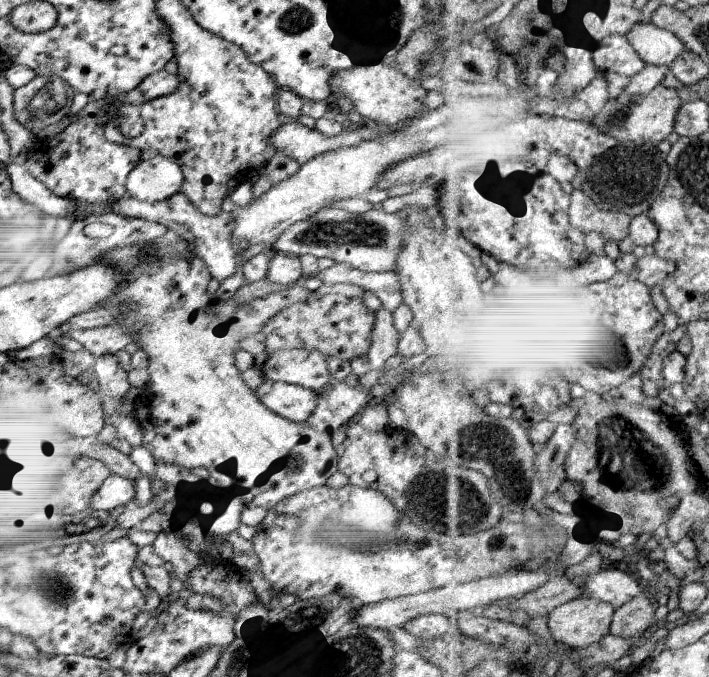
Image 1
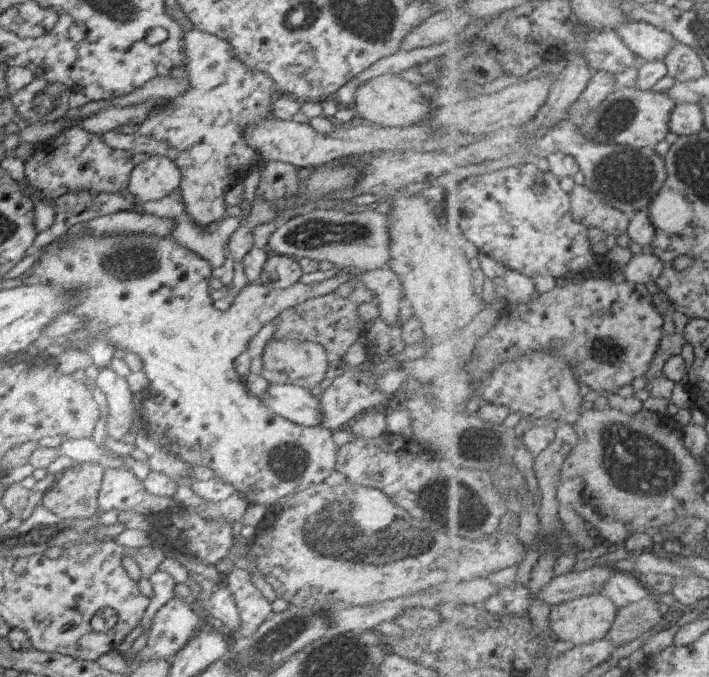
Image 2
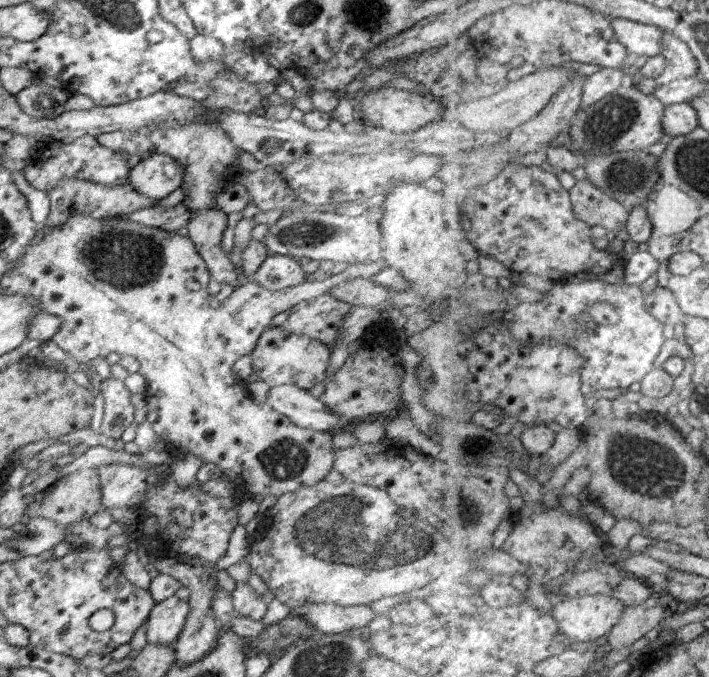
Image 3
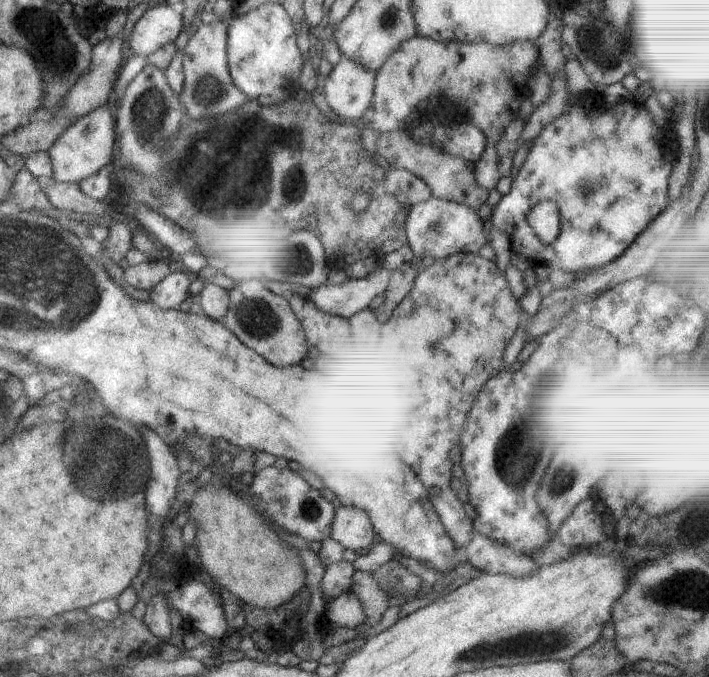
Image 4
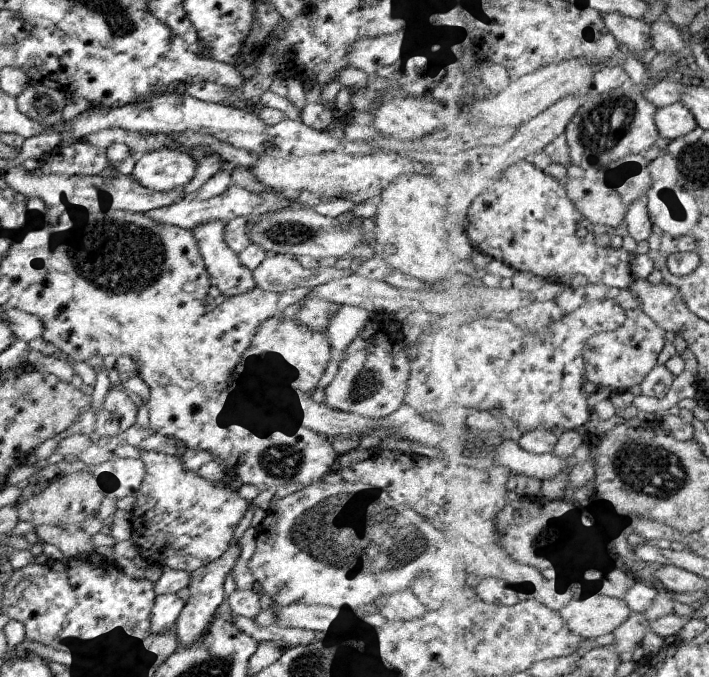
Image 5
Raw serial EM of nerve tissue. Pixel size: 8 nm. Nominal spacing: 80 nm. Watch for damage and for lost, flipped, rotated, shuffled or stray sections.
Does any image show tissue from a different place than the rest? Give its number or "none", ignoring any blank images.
4

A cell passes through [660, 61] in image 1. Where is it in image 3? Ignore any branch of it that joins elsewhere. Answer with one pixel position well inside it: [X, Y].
[639, 38]

